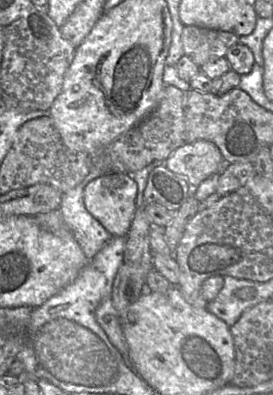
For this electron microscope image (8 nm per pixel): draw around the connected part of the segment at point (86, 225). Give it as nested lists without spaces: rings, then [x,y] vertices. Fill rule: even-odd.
[[[92,165],[88,175],[77,186],[62,193],[58,207],[63,220],[90,261],[110,239],[111,235],[85,208],[83,190],[94,178],[117,171],[107,171]]]

